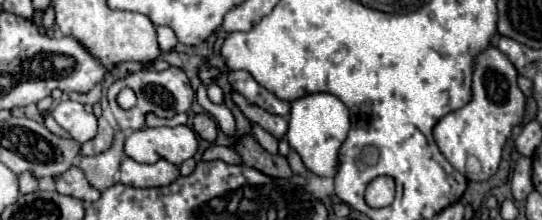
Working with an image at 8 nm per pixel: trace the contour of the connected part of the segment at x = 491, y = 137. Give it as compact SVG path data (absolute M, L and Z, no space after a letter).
M488 48L476 58L474 82L472 82L472 102L468 106L444 116L436 128L434 138L446 160L462 172L468 180L484 182L492 178L500 166L502 148L512 134L514 126L524 116L524 94L516 82L516 68L498 48Z

